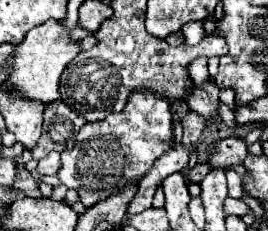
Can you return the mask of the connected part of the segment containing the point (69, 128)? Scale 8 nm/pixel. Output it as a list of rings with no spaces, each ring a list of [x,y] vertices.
[[[61,101],[49,103],[45,115],[43,115],[43,135],[39,143],[35,145],[33,159],[43,159],[49,155],[49,151],[65,151],[75,145],[75,137],[79,129],[85,125],[85,117],[71,111]]]

